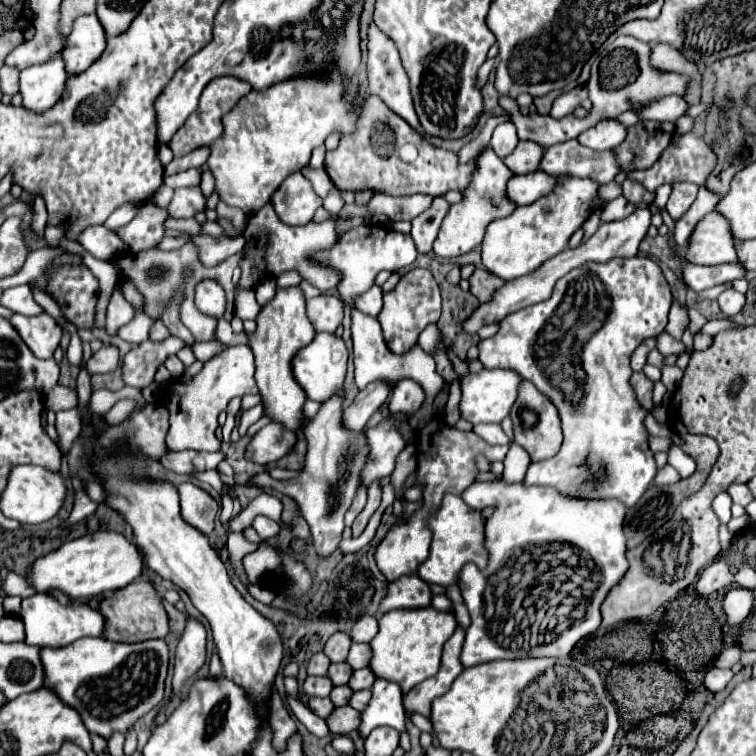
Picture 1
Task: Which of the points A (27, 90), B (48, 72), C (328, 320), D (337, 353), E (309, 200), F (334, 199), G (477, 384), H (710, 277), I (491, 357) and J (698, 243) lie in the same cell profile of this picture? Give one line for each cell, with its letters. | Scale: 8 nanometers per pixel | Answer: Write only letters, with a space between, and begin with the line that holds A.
A B
C
D
E
F
G
H
I
J

